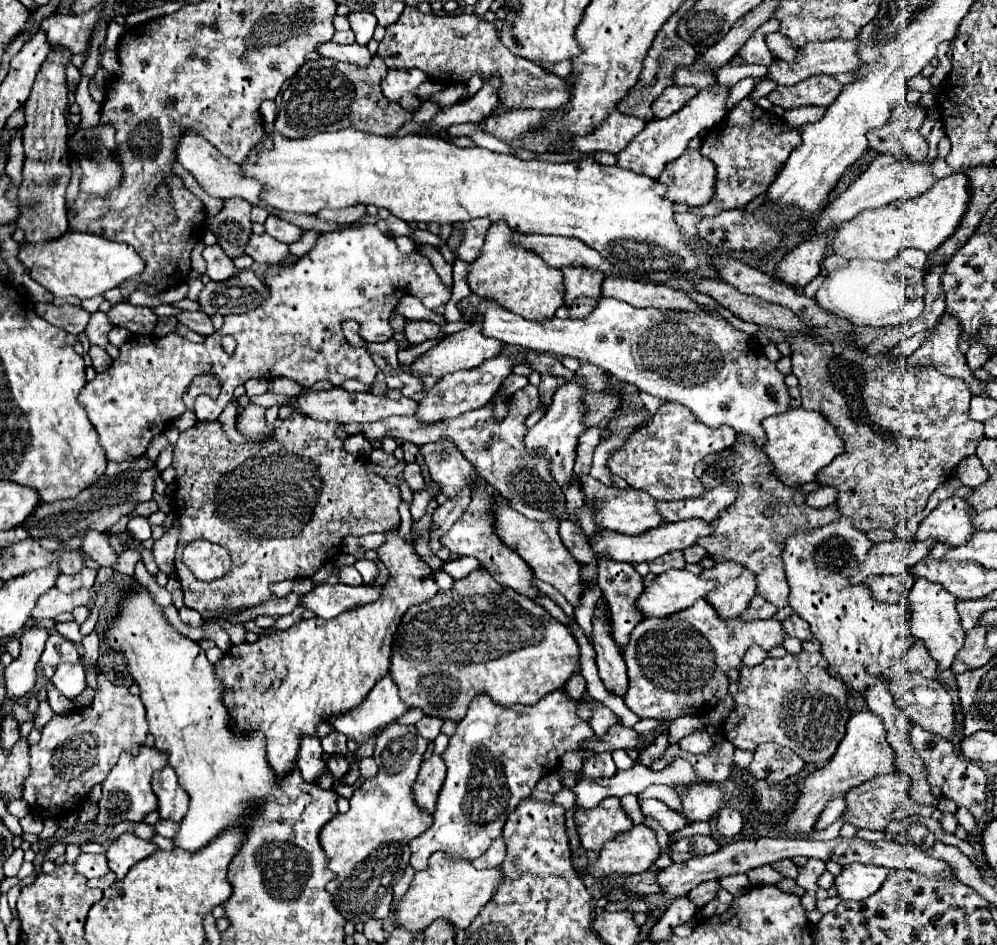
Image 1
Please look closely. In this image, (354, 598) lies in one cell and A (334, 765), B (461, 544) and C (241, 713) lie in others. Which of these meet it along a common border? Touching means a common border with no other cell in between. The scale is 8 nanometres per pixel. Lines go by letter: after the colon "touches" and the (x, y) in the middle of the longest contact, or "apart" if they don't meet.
A: apart
B: apart
C: touches (353, 608)

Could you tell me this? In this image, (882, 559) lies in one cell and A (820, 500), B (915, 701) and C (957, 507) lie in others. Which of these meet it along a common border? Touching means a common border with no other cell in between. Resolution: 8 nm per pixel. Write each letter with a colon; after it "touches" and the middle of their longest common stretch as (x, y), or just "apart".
A: apart
B: touches (857, 567)
C: touches (924, 540)

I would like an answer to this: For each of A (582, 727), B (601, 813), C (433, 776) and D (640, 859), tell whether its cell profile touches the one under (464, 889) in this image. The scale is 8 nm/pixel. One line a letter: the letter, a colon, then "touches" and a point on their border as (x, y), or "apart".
A: touches (445, 856)
B: apart
C: apart
D: apart

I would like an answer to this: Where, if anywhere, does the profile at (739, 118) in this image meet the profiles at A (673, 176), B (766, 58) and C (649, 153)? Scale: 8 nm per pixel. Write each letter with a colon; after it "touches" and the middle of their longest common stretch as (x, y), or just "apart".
A: touches (714, 182)
B: apart
C: touches (716, 124)

